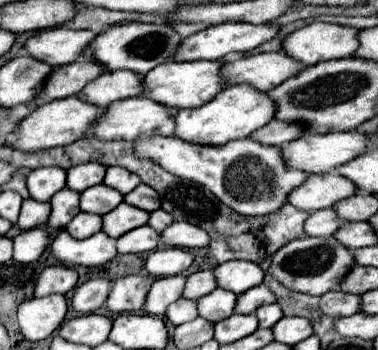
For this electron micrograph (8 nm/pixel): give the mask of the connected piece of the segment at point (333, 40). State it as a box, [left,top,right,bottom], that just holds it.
[284,23,358,67]

